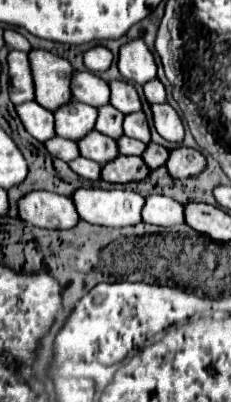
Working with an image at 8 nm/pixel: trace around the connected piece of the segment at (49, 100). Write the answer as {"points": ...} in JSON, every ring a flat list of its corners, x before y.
{"points":[[32,50,30,66,36,86,36,102,52,112,72,100,70,80,74,74,74,66,56,54,44,50]]}

